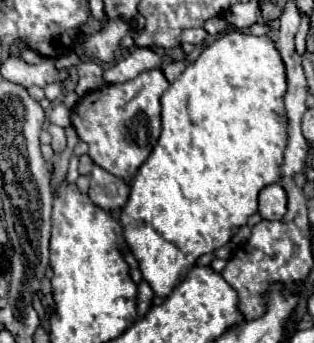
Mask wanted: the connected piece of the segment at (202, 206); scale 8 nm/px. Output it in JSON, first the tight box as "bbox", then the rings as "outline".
{"bbox":[120,28,288,298],"outline":[[[234,28],[208,44],[162,94],[162,134],[148,160],[138,168],[130,198],[120,214],[124,238],[156,296],[166,298],[202,254],[224,246],[258,210],[258,192],[280,180],[288,140],[284,92],[286,72],[274,40]]]}

